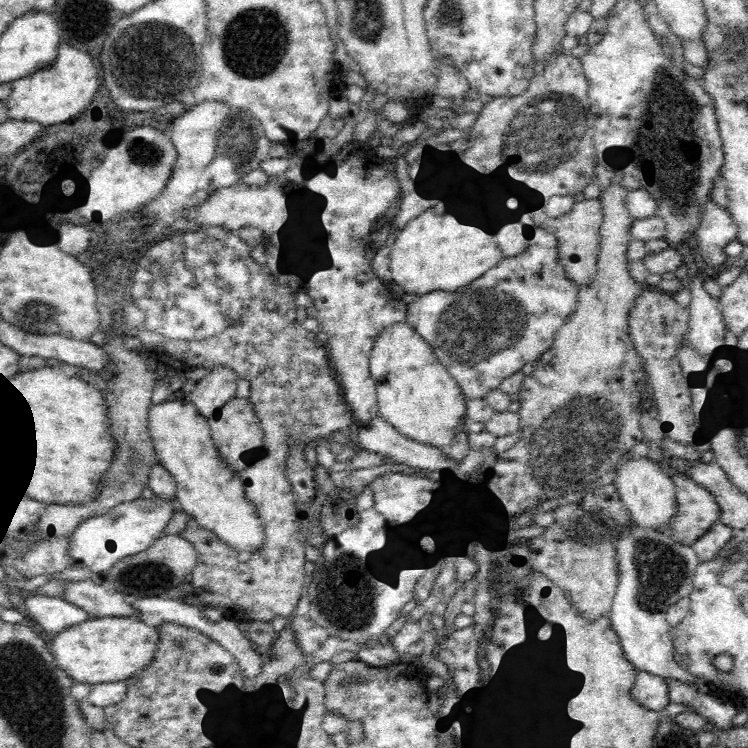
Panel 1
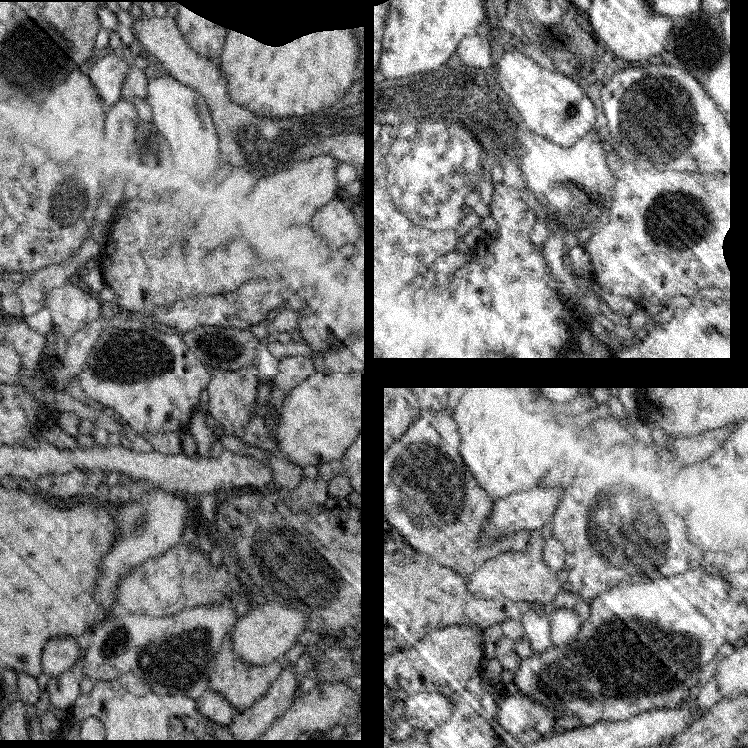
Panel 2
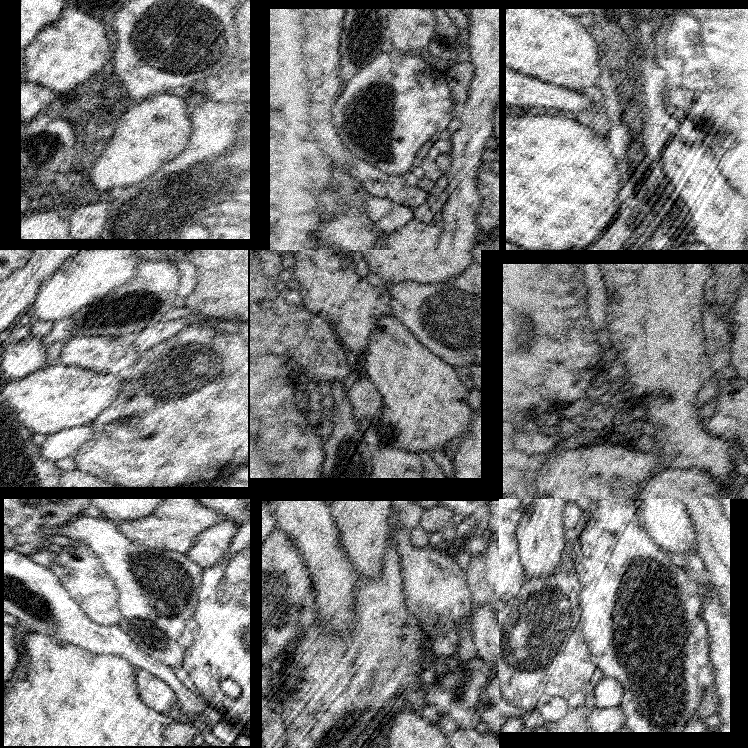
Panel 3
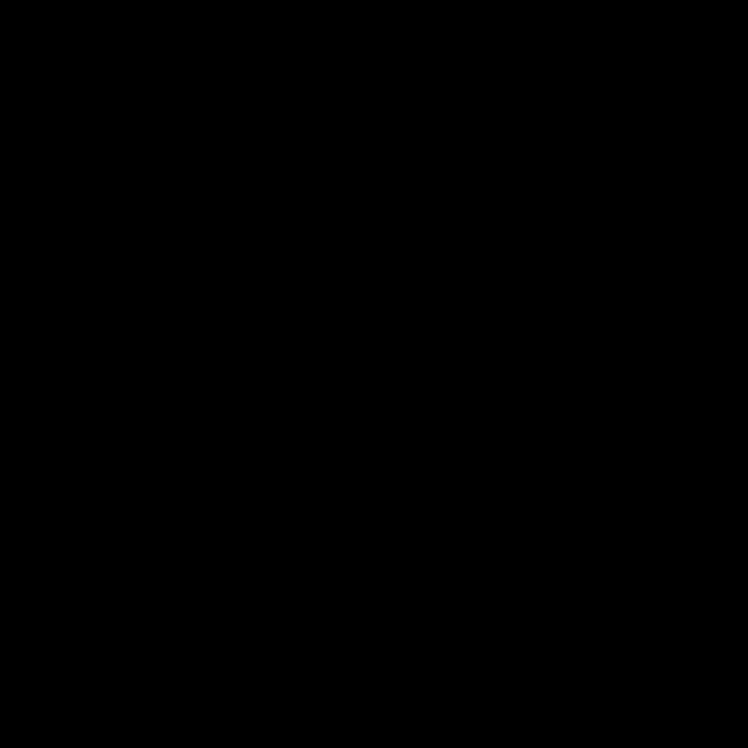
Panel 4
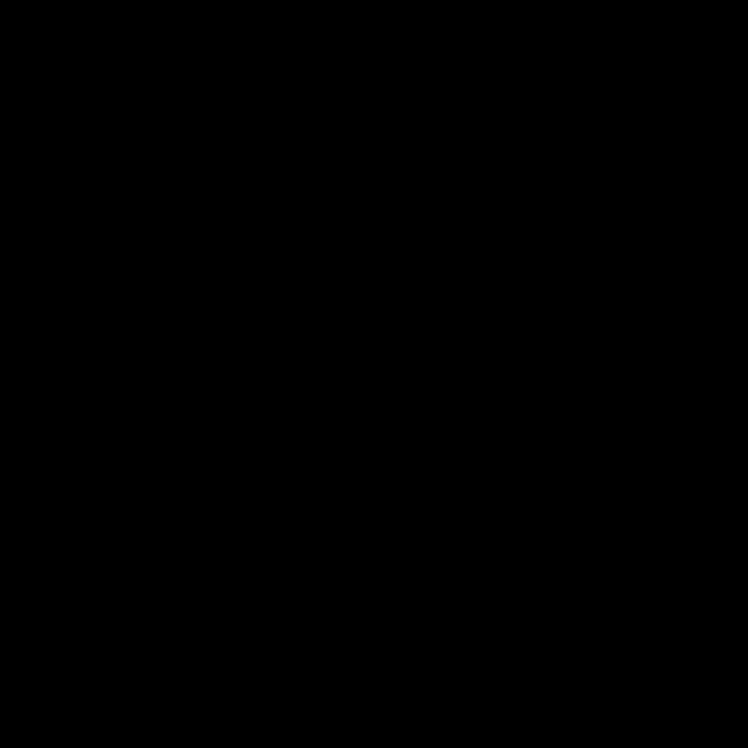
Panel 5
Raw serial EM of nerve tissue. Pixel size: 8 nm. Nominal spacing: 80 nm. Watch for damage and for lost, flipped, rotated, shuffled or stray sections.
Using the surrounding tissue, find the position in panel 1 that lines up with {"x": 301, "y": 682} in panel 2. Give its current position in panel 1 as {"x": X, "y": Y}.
{"x": 689, "y": 449}

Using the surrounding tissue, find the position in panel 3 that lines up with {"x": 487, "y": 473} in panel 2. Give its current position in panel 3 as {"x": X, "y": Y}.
{"x": 447, "y": 260}

